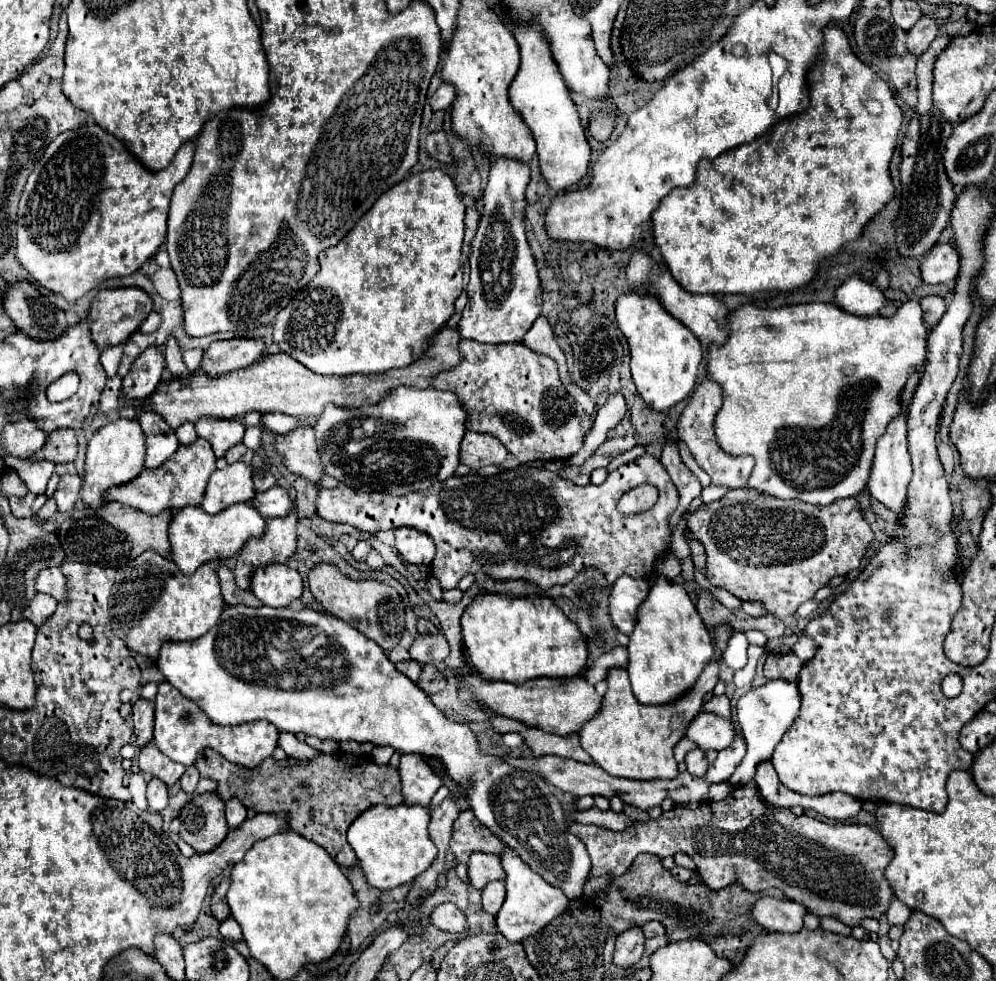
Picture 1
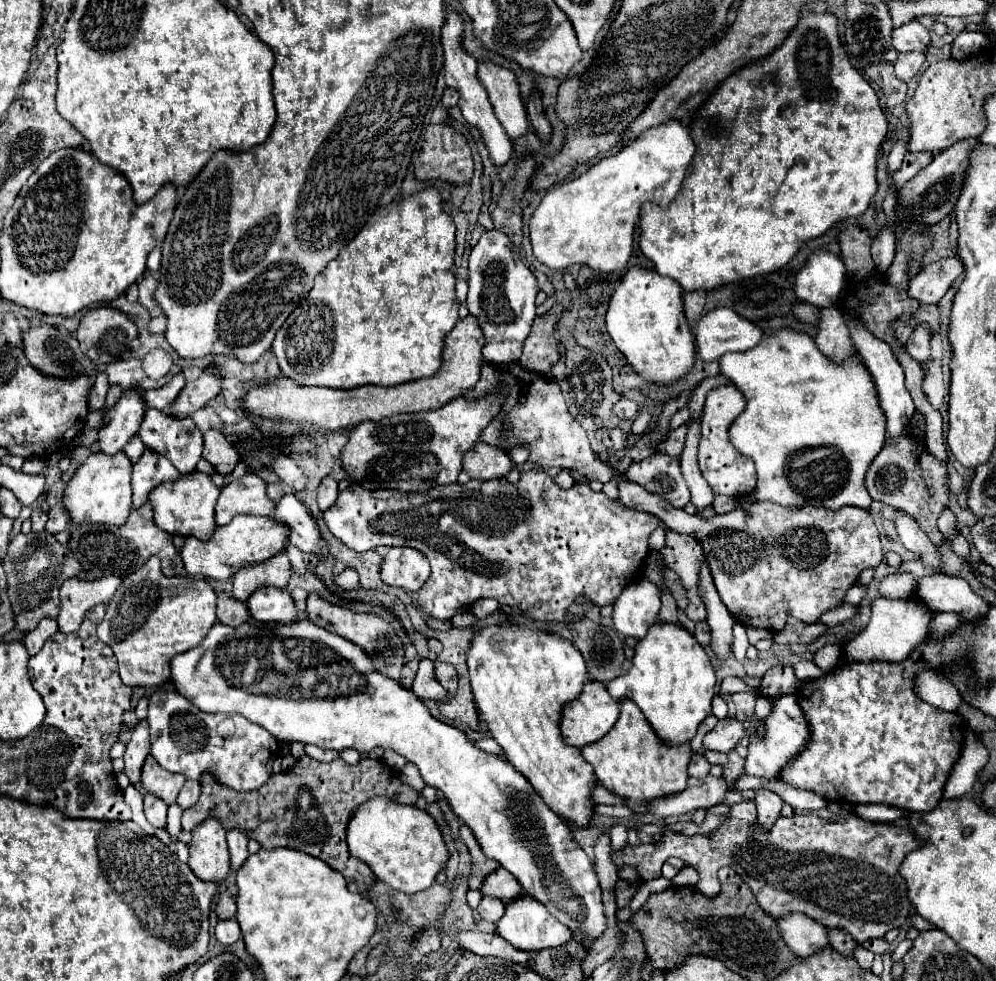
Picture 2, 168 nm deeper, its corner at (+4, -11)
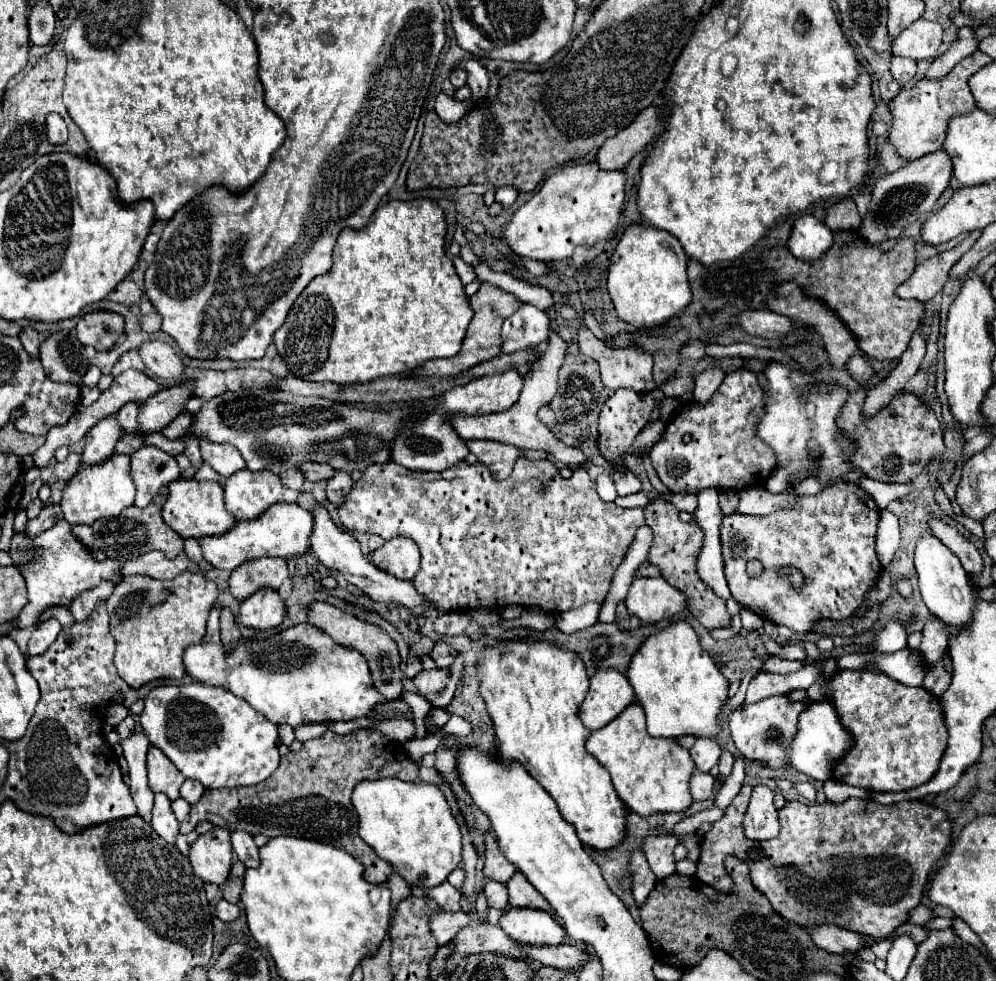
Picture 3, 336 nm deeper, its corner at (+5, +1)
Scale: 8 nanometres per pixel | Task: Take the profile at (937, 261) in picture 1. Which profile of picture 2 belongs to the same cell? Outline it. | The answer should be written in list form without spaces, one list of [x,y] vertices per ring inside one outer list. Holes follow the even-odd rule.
[[[959,257],[941,259],[937,263],[925,265],[911,281],[907,293],[919,303],[939,303],[953,281],[963,273],[963,263]]]

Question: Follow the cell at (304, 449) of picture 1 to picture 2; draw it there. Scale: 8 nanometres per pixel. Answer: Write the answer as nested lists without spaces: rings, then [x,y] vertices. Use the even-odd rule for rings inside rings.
[[[327,475],[327,477],[321,481],[319,489],[317,489],[317,505],[319,505],[319,509],[321,509],[321,511],[329,509],[329,505],[333,505],[333,501],[337,499],[337,495],[339,495],[337,481],[335,481],[331,475]]]

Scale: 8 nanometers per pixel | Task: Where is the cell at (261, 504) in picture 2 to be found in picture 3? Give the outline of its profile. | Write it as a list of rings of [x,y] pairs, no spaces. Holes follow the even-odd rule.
[[[242,469],[230,475],[224,483],[226,509],[234,513],[238,521],[258,519],[270,505],[280,501],[294,503],[298,495],[298,491],[284,487],[280,477],[272,471],[252,473]]]

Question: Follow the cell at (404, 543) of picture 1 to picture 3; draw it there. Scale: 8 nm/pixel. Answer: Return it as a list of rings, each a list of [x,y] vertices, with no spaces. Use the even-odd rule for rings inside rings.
[[[394,537],[376,549],[370,555],[370,561],[382,571],[410,581],[420,567],[420,551],[414,541],[408,541],[408,537]]]

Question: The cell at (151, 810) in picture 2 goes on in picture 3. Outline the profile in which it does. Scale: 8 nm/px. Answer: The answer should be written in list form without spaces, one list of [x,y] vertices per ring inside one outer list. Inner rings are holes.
[[[158,793],[154,797],[154,817],[152,817],[152,827],[154,831],[168,843],[168,845],[176,845],[176,835],[178,831],[178,821],[170,809],[170,801],[168,797],[164,797],[162,793]]]

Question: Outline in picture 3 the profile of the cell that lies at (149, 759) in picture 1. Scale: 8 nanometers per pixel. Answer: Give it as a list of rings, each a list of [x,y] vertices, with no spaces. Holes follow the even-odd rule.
[[[154,745],[148,749],[148,783],[154,793],[164,793],[170,801],[178,799],[184,775],[172,765],[172,761]]]

